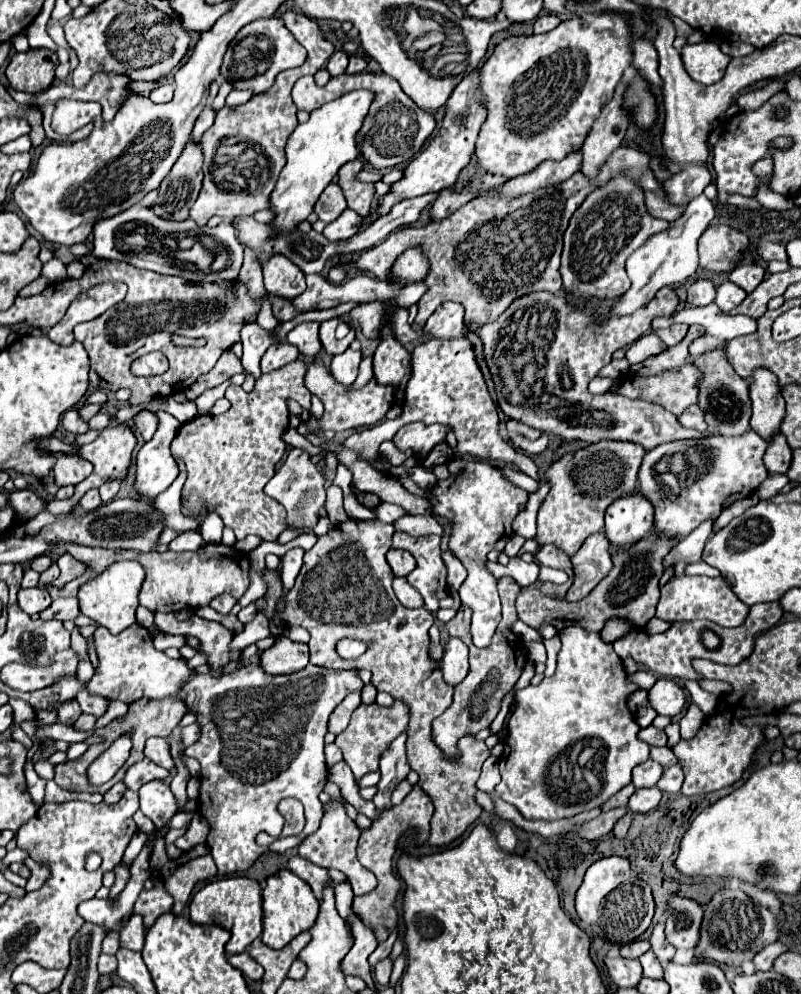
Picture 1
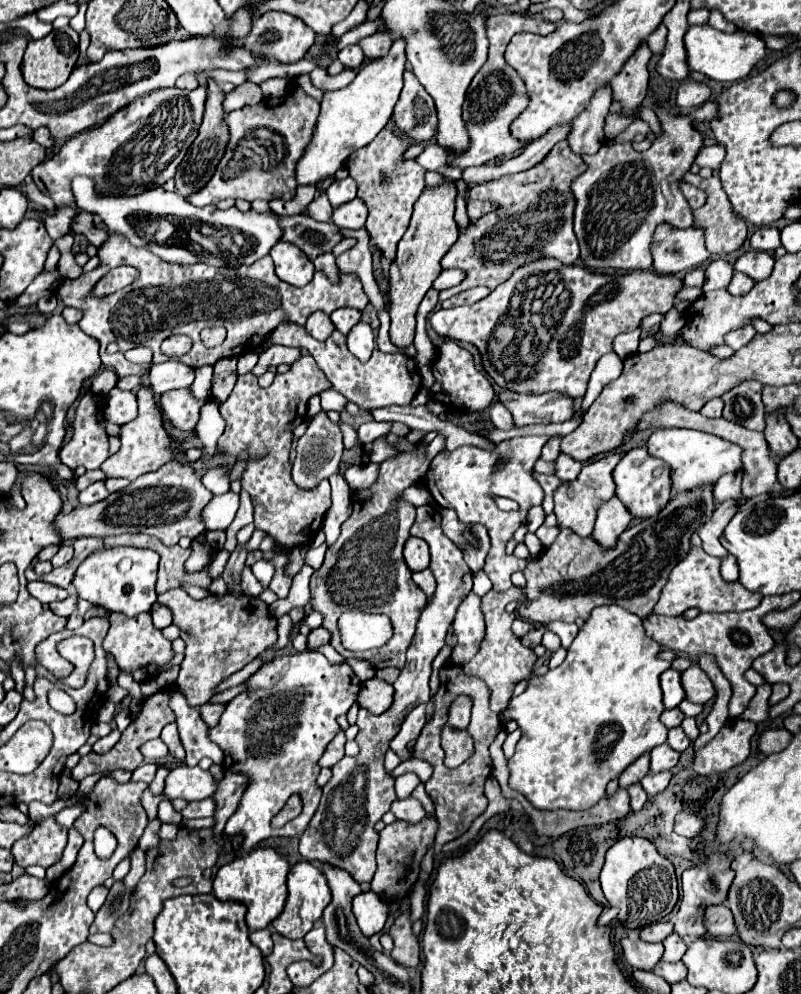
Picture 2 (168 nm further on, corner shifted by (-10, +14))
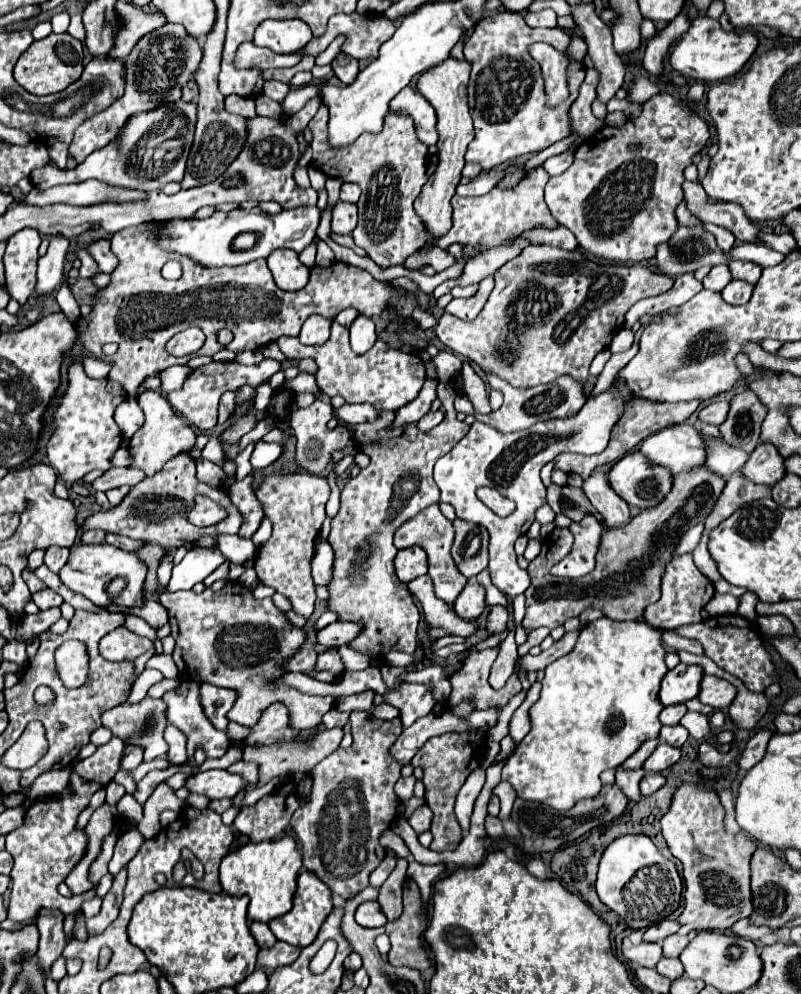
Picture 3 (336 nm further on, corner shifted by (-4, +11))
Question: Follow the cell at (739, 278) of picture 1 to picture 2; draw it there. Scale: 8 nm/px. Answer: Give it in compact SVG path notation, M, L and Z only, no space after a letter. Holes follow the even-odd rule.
M750 250L746 254L742 254L736 264L734 264L734 270L750 276L752 280L764 280L774 268L774 258L770 254L764 254L764 252L758 252L758 250Z

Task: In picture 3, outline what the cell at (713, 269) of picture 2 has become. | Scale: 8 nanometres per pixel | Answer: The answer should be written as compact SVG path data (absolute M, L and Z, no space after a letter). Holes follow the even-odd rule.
M716 265L704 279L704 287L710 291L722 291L732 281L732 275L728 271L728 265Z

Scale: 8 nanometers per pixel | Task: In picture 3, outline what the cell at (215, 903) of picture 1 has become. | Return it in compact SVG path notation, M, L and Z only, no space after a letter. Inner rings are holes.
M286 835L274 841L246 843L236 851L230 851L220 863L220 881L224 893L250 897L250 909L248 909L250 919L268 923L270 919L290 911L300 869L302 869L302 851L296 839L292 835Z

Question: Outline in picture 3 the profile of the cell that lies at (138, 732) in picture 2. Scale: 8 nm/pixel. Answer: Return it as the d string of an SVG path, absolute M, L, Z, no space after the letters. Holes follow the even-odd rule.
M230 581L220 591L204 589L200 595L194 591L164 591L160 603L170 613L172 637L176 639L172 657L182 673L180 677L236 691L236 703L228 711L228 721L254 727L266 707L284 703L290 711L290 725L302 731L318 727L324 713L334 707L332 695L306 695L288 685L274 685L286 673L286 659L306 641L306 629L294 627L284 611L272 603L272 597L254 599L252 589Z

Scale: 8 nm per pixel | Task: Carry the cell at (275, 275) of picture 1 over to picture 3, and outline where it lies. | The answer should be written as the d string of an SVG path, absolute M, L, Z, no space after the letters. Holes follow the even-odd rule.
M274 251L268 259L268 269L282 291L300 291L308 283L310 269L304 267L296 251Z

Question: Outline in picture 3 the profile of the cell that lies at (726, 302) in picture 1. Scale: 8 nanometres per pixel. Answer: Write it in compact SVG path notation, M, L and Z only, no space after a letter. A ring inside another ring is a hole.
M732 279L732 281L728 283L728 287L722 289L722 297L724 297L724 301L730 303L730 305L744 305L744 303L750 301L752 291L754 291L754 287L752 287L750 283Z

